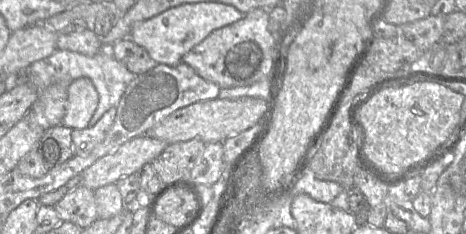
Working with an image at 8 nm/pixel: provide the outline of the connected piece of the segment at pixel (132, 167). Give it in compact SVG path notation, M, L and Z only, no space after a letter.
M149 134L137 136L116 148L113 152L99 158L82 173L82 184L96 190L116 182L126 176L137 173L145 164L151 163L166 147L166 143Z

